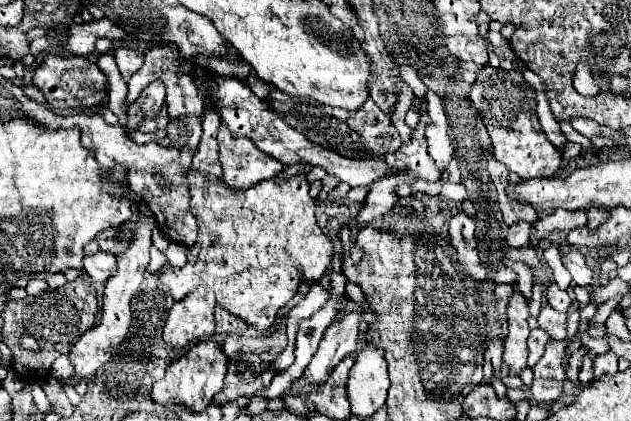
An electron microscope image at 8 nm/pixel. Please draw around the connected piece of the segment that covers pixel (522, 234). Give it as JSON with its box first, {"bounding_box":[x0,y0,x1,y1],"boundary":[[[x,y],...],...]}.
{"bounding_box":[507,222,533,248],"boundary":[[[517,222],[513,224],[509,230],[507,230],[507,246],[511,248],[521,248],[521,246],[527,246],[529,244],[529,236],[533,232],[533,226],[529,222]]]}

